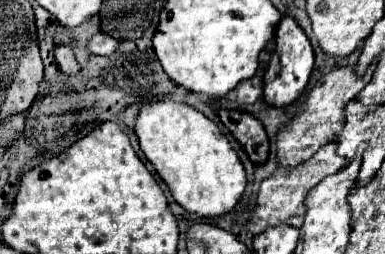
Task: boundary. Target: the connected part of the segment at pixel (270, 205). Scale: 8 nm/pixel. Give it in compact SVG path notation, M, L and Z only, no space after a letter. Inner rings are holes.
M328 144L328 146L322 146L310 160L302 162L296 168L290 168L290 170L278 168L270 178L266 178L260 184L256 206L250 214L250 220L246 222L246 228L252 232L252 236L258 236L270 226L280 226L280 224L300 228L304 220L304 194L308 194L308 190L312 190L312 186L316 186L316 182L320 182L328 174L336 174L344 164L346 164L346 158L336 156L336 144Z

